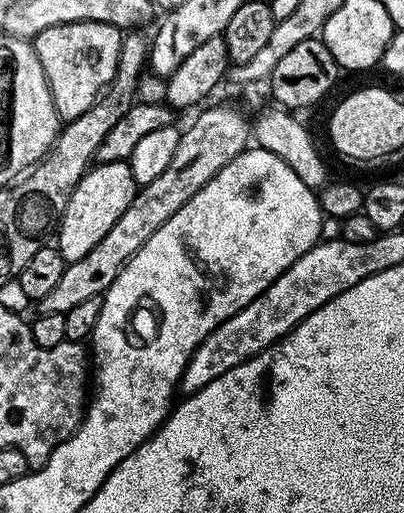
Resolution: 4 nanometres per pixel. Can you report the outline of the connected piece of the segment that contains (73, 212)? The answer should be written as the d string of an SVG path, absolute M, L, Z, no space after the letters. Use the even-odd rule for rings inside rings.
M102 162L93 165L74 188L58 223L58 245L65 263L72 263L86 256L92 248L114 227L115 221L129 208L138 191L134 176L127 162Z

